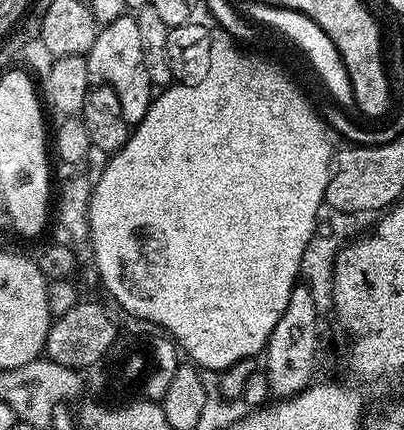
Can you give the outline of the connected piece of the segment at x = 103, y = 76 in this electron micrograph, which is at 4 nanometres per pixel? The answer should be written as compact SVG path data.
M124 16L102 27L93 40L93 48L89 48L85 57L92 83L108 86L117 94L117 100L121 102L121 113L128 124L133 128L145 120L145 112L149 112L151 107L153 87L145 72L145 52L141 52L141 35L134 17Z

